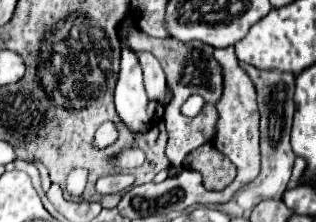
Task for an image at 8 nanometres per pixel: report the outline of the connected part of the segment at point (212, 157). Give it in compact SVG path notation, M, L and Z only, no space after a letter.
M202 145L192 151L186 161L186 167L192 167L204 175L204 187L208 191L222 191L236 177L236 167L212 145Z

